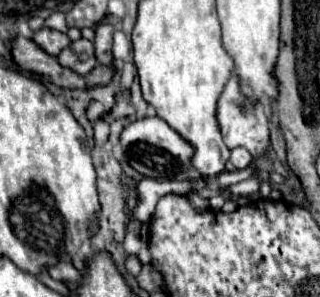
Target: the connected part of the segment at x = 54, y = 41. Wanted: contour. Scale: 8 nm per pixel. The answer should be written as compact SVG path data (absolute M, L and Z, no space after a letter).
M42 28L34 34L34 42L44 48L48 54L52 56L58 56L64 48L68 48L72 42L66 34L58 32L58 30L50 30L50 28Z

